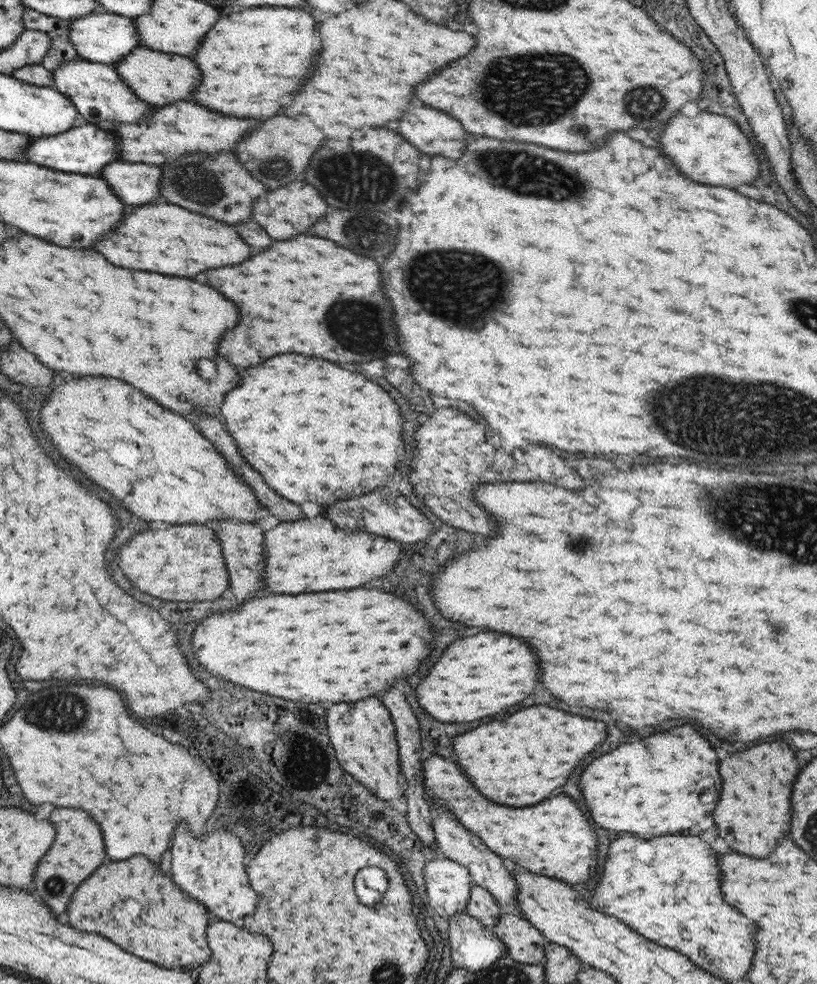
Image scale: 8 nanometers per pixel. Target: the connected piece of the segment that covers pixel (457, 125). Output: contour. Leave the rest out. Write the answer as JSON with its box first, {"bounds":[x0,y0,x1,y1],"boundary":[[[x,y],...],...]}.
{"bounds":[398,108,471,158],"boundary":[[[414,108],[402,116],[398,132],[423,155],[450,158],[462,156],[471,136],[460,121],[434,108]]]}

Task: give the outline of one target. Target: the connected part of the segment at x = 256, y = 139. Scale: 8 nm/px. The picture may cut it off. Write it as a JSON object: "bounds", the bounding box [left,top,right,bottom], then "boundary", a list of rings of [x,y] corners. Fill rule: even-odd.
{"bounds":[234,116,326,189],"boundary":[[[286,116],[262,119],[259,126],[237,144],[234,155],[252,173],[256,180],[262,181],[269,189],[290,184],[305,174],[306,167],[313,162],[316,150],[326,142],[326,136],[316,128],[308,116],[298,116],[296,120]]]}

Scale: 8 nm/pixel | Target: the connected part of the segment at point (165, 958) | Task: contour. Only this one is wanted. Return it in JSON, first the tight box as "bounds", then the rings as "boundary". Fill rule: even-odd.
{"bounds":[68,856,210,968],"boundary":[[[132,856],[124,862],[102,864],[102,868],[98,868],[98,872],[94,872],[94,876],[82,884],[82,892],[74,896],[74,904],[68,908],[68,920],[72,928],[110,936],[110,940],[114,940],[114,944],[122,944],[126,952],[134,952],[136,956],[142,956],[154,964],[162,964],[164,968],[194,968],[200,962],[210,960],[210,948],[206,944],[208,913],[202,902],[182,892],[170,876],[158,870],[156,864],[144,856]]]}

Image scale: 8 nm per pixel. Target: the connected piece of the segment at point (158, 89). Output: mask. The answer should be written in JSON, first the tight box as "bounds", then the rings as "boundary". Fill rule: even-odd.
{"bounds":[114,45,200,106],"boundary":[[[142,45],[114,65],[114,68],[136,96],[153,106],[166,106],[179,100],[188,101],[200,84],[200,70],[194,60],[186,56],[155,51]]]}

